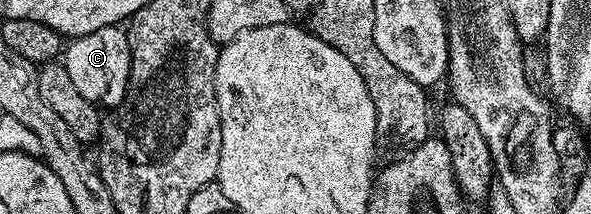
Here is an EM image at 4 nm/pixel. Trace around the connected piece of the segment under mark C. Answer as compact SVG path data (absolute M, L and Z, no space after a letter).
M103 25L101 31L79 35L66 46L61 63L65 71L69 71L69 79L73 79L77 91L81 91L85 99L89 99L97 107L119 105L127 96L131 70L131 52L126 28L119 25Z

